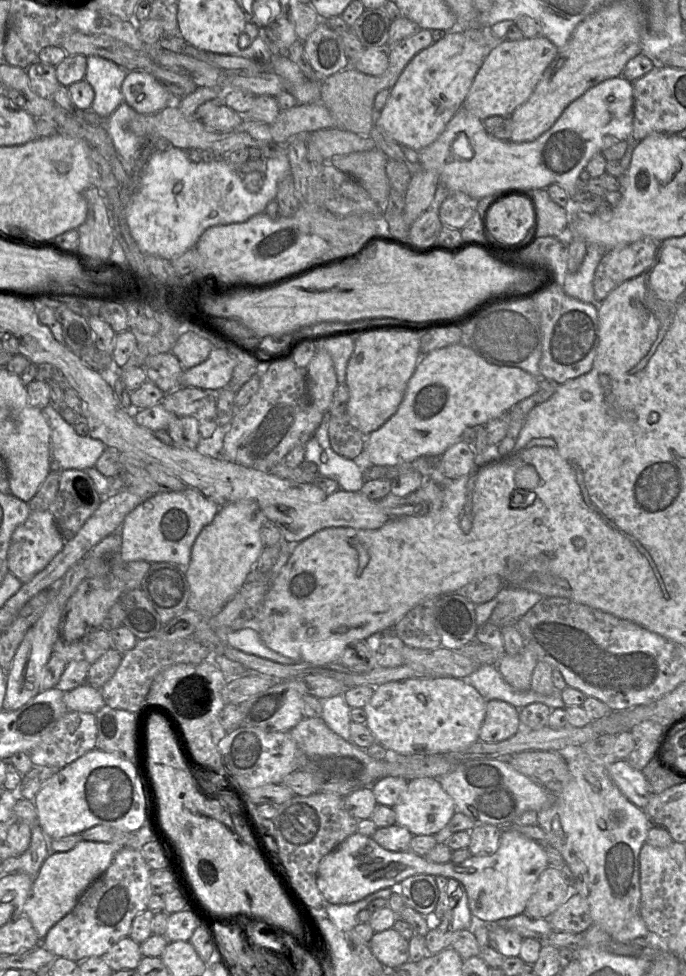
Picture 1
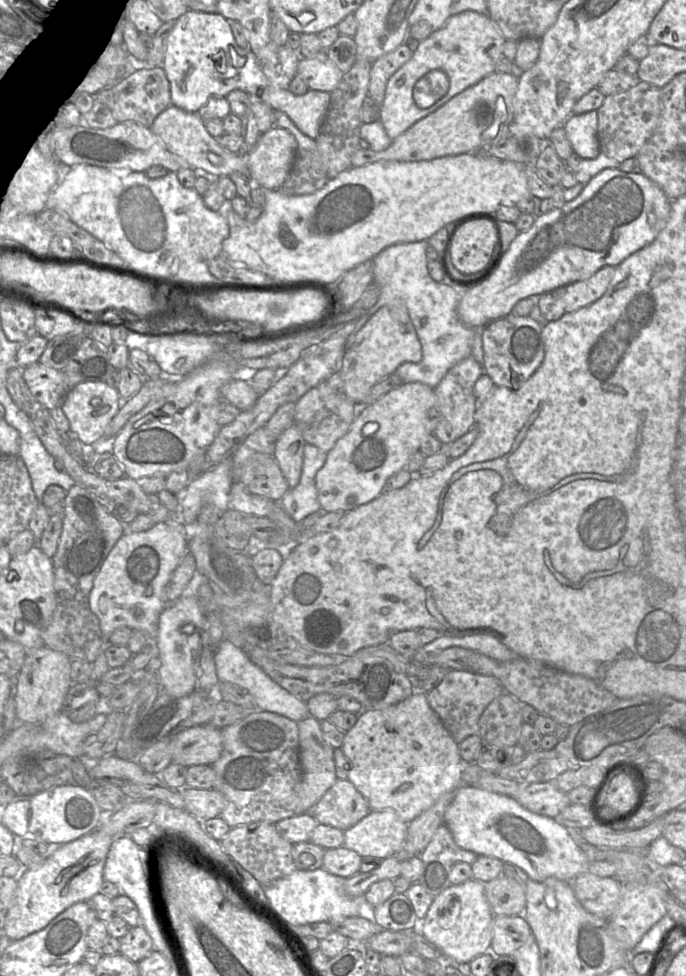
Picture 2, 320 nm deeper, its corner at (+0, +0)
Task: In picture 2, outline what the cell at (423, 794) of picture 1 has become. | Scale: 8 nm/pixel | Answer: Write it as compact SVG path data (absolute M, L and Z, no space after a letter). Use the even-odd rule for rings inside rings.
M391 808L371 811L344 831L343 846L361 857L375 857L383 861L403 848L408 825Z

